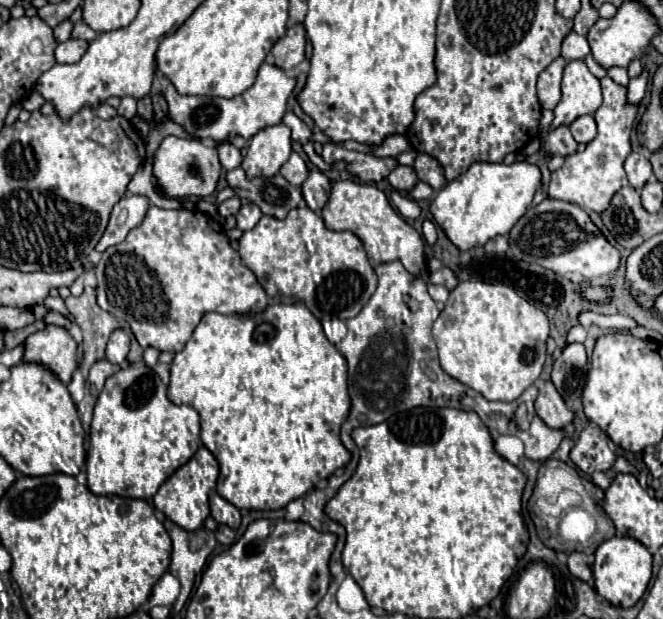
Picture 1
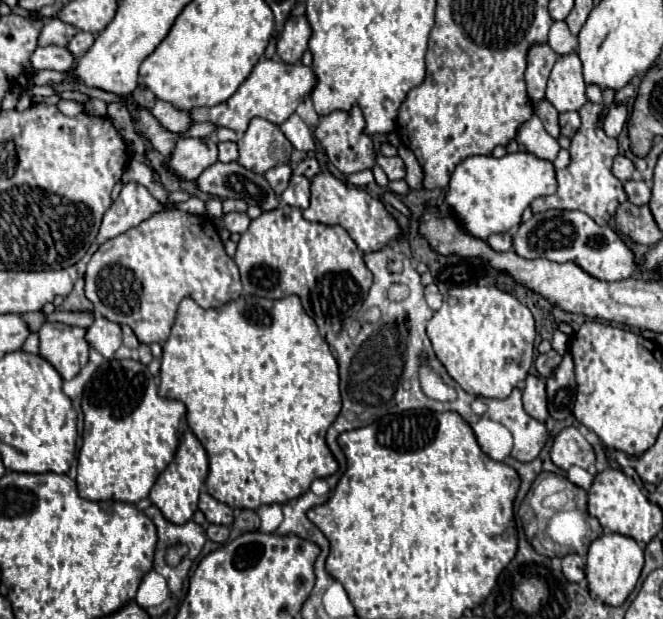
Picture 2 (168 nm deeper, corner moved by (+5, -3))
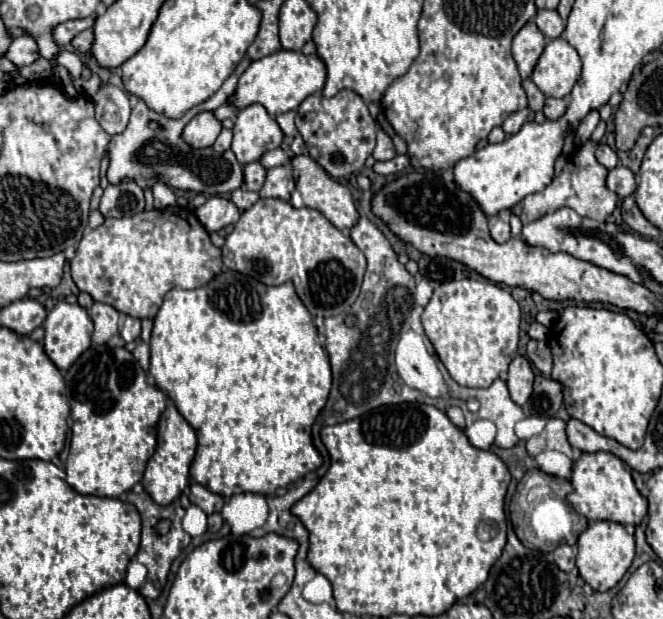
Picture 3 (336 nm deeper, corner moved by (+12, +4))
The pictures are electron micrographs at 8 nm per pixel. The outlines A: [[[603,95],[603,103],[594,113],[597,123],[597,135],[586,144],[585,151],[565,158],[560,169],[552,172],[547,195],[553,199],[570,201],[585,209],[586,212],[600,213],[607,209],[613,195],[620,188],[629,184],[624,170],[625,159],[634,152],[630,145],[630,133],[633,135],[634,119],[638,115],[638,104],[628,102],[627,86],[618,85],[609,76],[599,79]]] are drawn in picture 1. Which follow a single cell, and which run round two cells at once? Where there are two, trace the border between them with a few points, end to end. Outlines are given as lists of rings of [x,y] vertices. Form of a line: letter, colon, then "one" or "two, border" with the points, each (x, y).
A: one

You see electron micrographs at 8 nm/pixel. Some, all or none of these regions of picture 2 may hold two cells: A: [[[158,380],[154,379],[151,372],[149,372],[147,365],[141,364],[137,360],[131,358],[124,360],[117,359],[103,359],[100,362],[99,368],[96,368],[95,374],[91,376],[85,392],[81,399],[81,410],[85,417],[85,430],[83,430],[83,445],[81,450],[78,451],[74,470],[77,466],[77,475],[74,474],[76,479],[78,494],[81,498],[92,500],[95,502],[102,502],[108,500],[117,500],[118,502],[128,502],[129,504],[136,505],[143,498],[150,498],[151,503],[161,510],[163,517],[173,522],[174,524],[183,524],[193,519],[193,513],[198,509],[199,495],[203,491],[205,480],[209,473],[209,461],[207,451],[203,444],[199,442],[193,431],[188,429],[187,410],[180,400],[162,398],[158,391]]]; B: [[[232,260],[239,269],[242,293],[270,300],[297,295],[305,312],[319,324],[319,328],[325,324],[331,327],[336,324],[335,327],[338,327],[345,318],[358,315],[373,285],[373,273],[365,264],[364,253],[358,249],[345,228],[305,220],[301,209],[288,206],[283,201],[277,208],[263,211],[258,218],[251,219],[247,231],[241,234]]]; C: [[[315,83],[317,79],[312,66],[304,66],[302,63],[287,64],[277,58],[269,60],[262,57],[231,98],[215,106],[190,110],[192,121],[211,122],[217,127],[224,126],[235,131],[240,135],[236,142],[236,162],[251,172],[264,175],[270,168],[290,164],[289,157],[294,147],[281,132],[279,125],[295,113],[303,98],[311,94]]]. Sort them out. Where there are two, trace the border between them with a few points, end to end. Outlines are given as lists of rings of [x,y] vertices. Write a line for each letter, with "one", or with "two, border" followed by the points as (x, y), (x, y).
A: two, border (188, 430), (178, 438), (174, 455), (156, 477), (150, 487), (148, 496)
B: one
C: two, border (278, 125), (264, 117), (256, 116), (249, 122), (242, 135)

